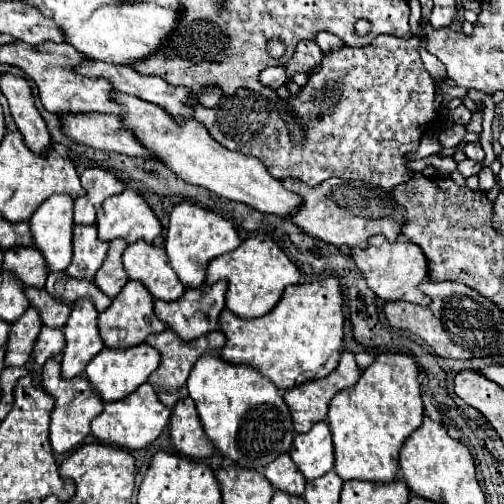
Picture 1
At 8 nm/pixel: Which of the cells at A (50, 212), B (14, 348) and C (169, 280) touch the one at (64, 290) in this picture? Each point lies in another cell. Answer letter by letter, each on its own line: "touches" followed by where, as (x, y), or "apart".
A: touches (57, 272)
B: apart
C: apart

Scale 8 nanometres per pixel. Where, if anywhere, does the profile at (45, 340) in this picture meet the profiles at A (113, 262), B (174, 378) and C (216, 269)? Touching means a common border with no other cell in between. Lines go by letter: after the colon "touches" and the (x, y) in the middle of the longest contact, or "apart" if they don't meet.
A: apart
B: apart
C: apart

